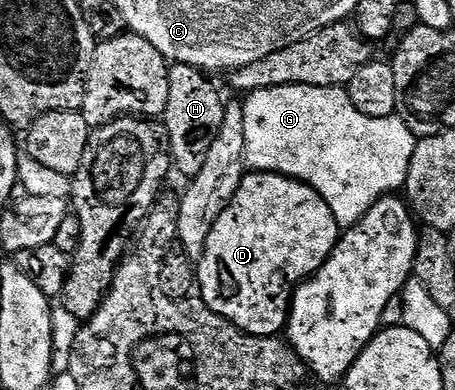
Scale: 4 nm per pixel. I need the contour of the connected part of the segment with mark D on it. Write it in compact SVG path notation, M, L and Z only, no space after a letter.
M246 172L239 183L239 191L235 191L223 215L219 215L215 227L211 227L205 253L196 262L200 300L244 333L276 337L289 324L293 290L320 271L340 241L342 232L342 226L338 225L323 195L307 183L284 177L281 173Z

